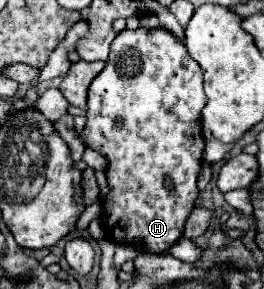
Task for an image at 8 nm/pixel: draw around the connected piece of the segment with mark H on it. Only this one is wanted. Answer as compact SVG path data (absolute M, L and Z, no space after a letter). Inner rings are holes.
M136 28L122 30L112 46L106 68L94 78L88 90L88 122L80 138L88 148L100 150L108 156L108 184L112 188L108 200L104 202L104 228L106 236L118 238L114 242L142 244L148 252L164 254L168 252L178 238L184 234L186 218L194 210L198 198L196 176L202 164L202 124L200 112L206 104L206 94L202 88L200 64L188 54L188 48L166 28ZM114 118L124 118L124 126L116 128ZM164 176L170 176L174 182L174 192L168 192L164 186Z

